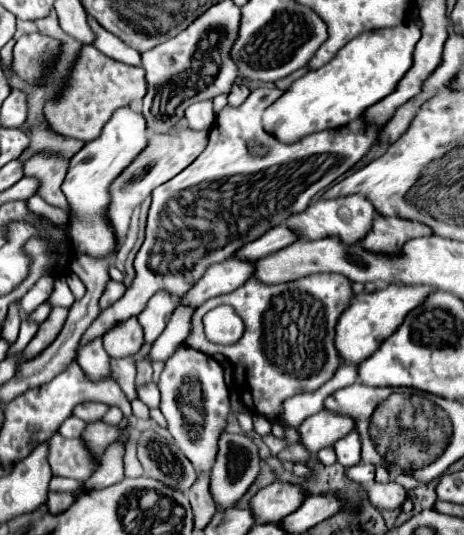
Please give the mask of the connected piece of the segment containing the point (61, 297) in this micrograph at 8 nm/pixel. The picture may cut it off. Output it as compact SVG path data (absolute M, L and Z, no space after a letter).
M59 275L54 283L54 290L48 302L52 307L61 306L70 309L75 302L75 298L69 289L64 275Z

